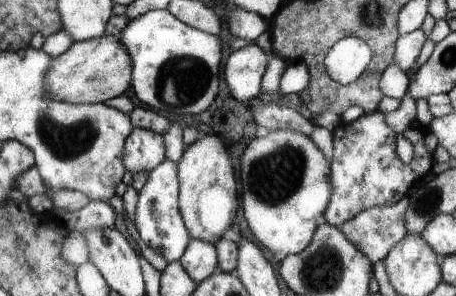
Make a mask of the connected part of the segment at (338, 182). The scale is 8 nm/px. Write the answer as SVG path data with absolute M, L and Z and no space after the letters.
M380 111L364 113L360 119L352 123L340 123L332 129L332 161L330 161L330 185L332 197L324 209L324 219L332 227L344 225L344 221L352 219L356 213L366 211L370 207L390 207L400 201L408 189L420 181L428 171L436 171L436 163L430 157L422 129L406 129L402 135L412 143L414 155L410 163L402 163L396 157L396 133L388 129L384 123L384 115Z

